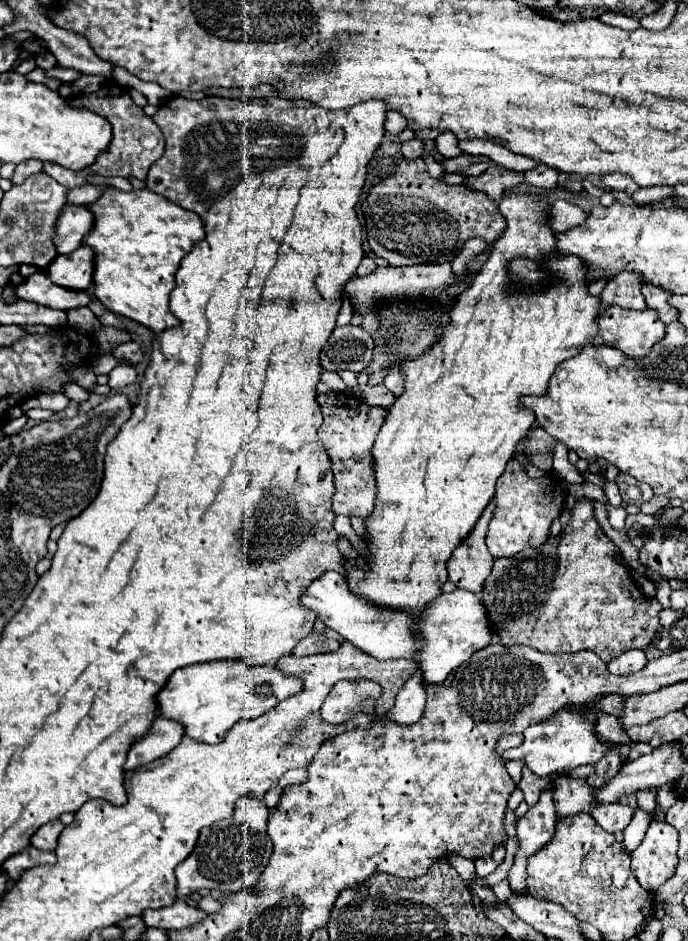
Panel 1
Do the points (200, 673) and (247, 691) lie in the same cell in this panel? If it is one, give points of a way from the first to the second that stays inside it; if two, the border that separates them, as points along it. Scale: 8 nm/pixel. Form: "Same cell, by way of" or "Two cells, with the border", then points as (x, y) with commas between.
Same cell, by way of (232, 689)

